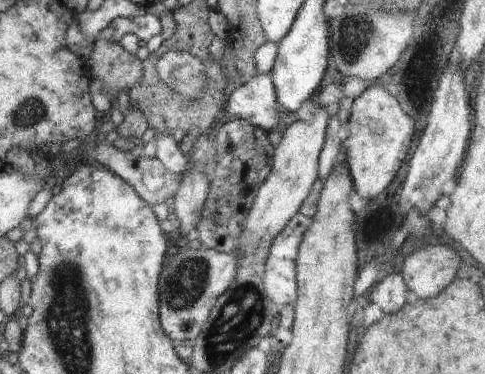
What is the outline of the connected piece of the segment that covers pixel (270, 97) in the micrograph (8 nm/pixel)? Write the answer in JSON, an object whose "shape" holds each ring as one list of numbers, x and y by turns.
{"shape":[[256,74,249,81,237,85,219,122,235,117,244,119,267,133,277,131,280,115,275,105,277,98,270,75]]}

